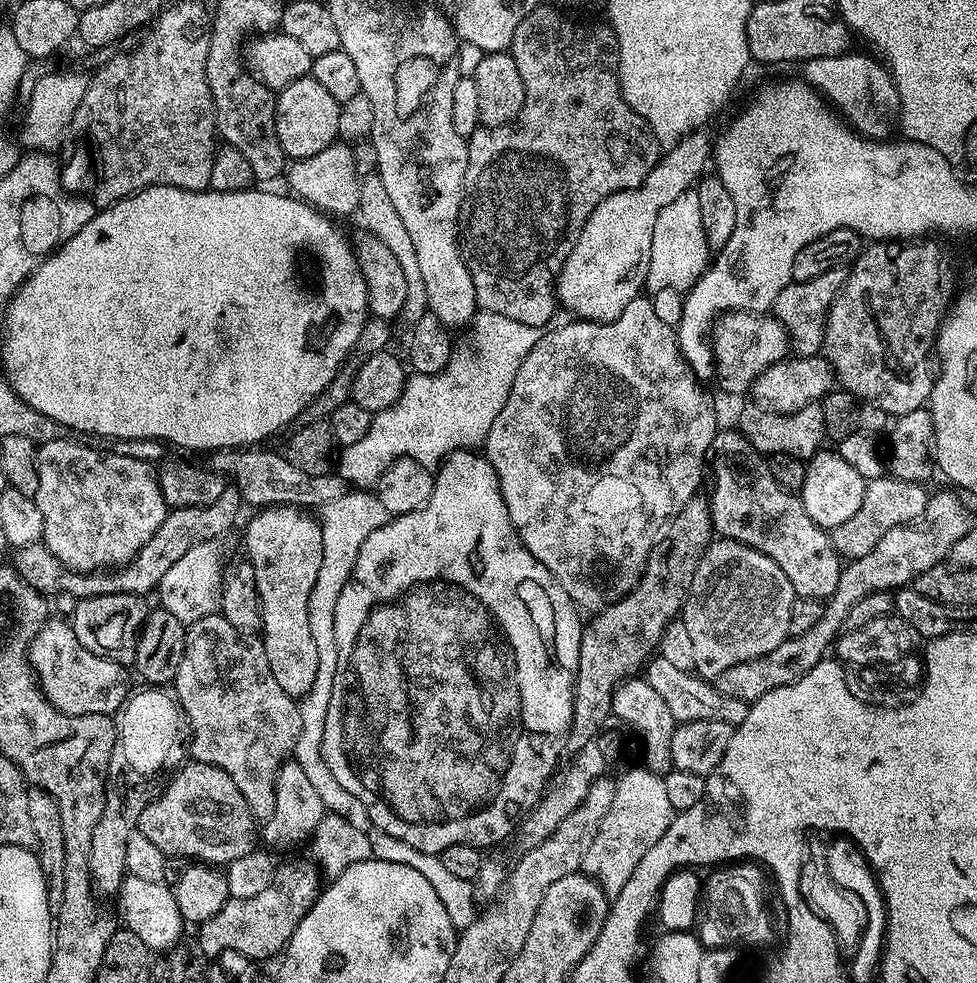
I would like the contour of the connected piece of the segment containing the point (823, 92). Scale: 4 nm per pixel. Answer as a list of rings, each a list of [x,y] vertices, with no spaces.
[[[849,50],[840,56],[805,60],[802,76],[860,135],[870,140],[887,140],[900,122],[900,95],[887,67],[872,56]]]

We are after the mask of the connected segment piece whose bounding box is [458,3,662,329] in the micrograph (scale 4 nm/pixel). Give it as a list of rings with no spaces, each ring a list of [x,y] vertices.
[[[541,3],[530,14],[526,14],[522,22],[518,22],[518,30],[514,30],[510,51],[514,62],[518,62],[518,74],[522,74],[522,82],[526,86],[526,102],[514,124],[507,124],[501,128],[481,126],[467,140],[468,165],[464,179],[464,206],[458,229],[460,251],[464,253],[464,261],[474,282],[477,305],[485,312],[502,314],[506,318],[514,318],[514,322],[523,322],[525,326],[534,326],[538,329],[553,323],[552,315],[558,312],[556,279],[564,269],[566,258],[570,258],[574,250],[574,242],[578,242],[598,202],[602,202],[615,192],[639,188],[650,174],[650,170],[654,170],[656,161],[662,155],[662,145],[653,134],[652,127],[628,105],[620,89],[620,51],[616,45],[616,35],[611,23],[587,24],[584,20],[571,20],[568,16],[571,15],[559,7],[551,8],[550,5]]]

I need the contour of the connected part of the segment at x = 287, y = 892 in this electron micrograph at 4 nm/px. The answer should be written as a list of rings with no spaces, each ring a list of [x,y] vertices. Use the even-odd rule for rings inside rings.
[[[296,860],[293,864],[282,863],[275,869],[272,884],[266,890],[250,898],[231,899],[205,924],[199,925],[199,951],[205,957],[221,956],[226,950],[238,950],[238,954],[263,962],[267,956],[283,953],[288,940],[294,934],[298,922],[314,906],[322,891],[322,873],[315,863]]]

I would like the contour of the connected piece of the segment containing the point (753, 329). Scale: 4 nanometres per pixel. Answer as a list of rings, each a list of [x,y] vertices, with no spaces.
[[[725,312],[721,314],[712,326],[710,343],[715,379],[720,379],[721,390],[729,392],[732,396],[740,396],[743,392],[745,394],[751,393],[752,383],[756,381],[758,374],[762,374],[762,370],[766,370],[785,359],[790,352],[788,335],[782,322],[778,322],[775,316],[763,312]]]

